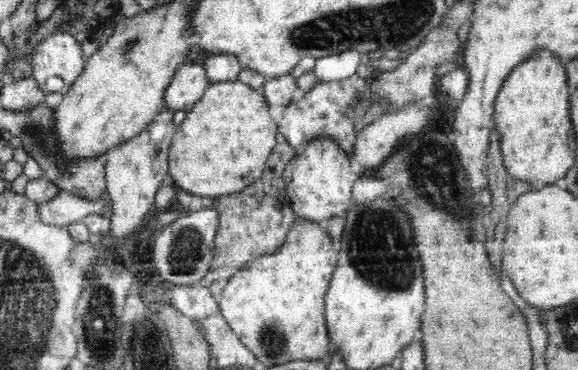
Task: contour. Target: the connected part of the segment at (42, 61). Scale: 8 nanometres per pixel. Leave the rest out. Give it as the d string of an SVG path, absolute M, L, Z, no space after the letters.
M66 32L48 36L44 42L36 46L32 55L34 55L31 67L33 77L47 93L46 80L50 76L62 78L63 88L68 90L85 67L82 45Z

